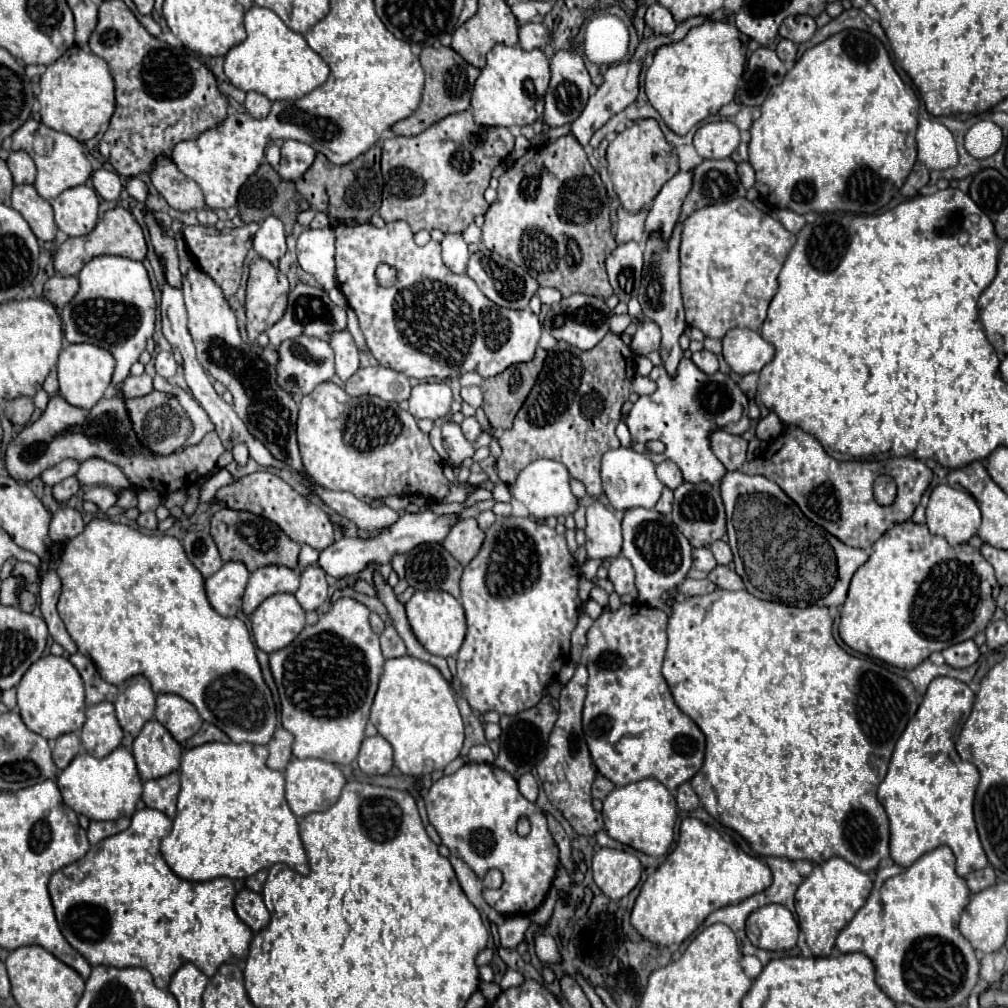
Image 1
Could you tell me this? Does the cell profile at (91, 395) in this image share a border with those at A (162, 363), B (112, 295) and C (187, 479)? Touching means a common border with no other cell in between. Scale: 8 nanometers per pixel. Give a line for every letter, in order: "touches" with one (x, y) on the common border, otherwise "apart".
A: apart
B: touches (101, 348)
C: touches (78, 406)

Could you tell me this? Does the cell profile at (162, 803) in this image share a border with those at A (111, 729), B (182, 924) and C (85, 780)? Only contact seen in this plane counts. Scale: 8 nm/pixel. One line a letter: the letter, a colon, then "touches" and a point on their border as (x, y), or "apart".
A: apart
B: touches (161, 812)
C: touches (142, 790)

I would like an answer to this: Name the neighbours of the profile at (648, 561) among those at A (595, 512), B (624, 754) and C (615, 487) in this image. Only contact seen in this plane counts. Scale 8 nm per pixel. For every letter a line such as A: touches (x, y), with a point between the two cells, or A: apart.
A: touches (621, 534)
B: touches (650, 606)
C: touches (637, 507)

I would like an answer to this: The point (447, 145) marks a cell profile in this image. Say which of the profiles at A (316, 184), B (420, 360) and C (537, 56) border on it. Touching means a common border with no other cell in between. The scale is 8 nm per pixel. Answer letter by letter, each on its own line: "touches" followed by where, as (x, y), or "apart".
A: touches (381, 193)
B: touches (405, 222)
C: touches (485, 125)

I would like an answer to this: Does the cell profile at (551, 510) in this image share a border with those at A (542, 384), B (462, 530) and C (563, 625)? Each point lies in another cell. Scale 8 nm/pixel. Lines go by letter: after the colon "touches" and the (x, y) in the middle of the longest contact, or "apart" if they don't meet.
A: touches (542, 458)
B: apart
C: touches (533, 517)

